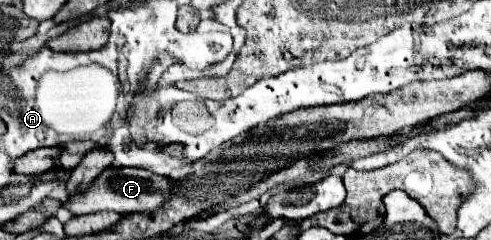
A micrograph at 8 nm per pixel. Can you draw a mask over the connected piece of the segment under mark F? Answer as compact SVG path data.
M108 167L90 187L90 191L82 195L74 195L72 201L66 201L64 207L72 215L88 215L88 213L100 213L100 211L116 211L120 215L124 213L152 213L152 209L160 209L168 197L172 197L172 179L160 177L156 173L148 173L146 169L136 167Z

